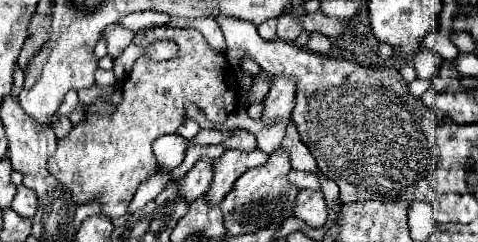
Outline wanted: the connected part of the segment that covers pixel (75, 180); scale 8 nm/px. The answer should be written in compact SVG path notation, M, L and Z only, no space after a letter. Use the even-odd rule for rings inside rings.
M156 27L134 41L144 51L122 85L122 103L110 115L86 113L84 121L58 141L56 153L48 159L48 171L70 189L76 205L98 197L104 207L102 215L110 219L124 215L138 185L158 171L152 143L162 135L176 133L190 119L186 103L194 103L212 123L224 123L236 109L236 81L230 65L224 53L214 51L200 31ZM164 39L178 45L178 55L168 61L150 59L150 45Z

